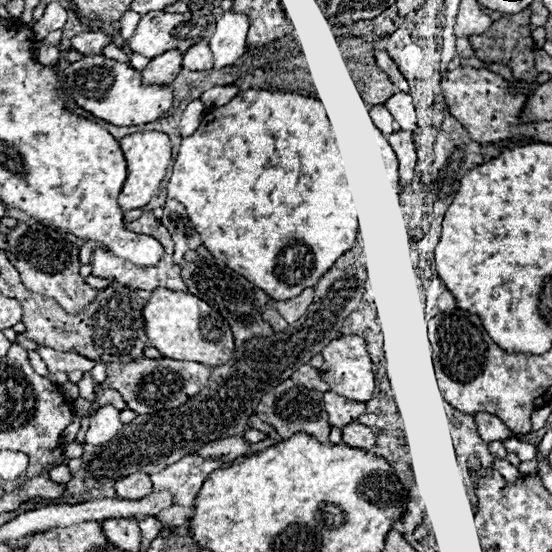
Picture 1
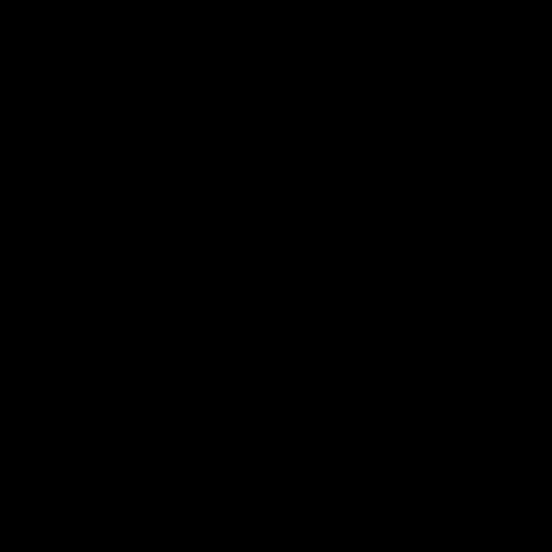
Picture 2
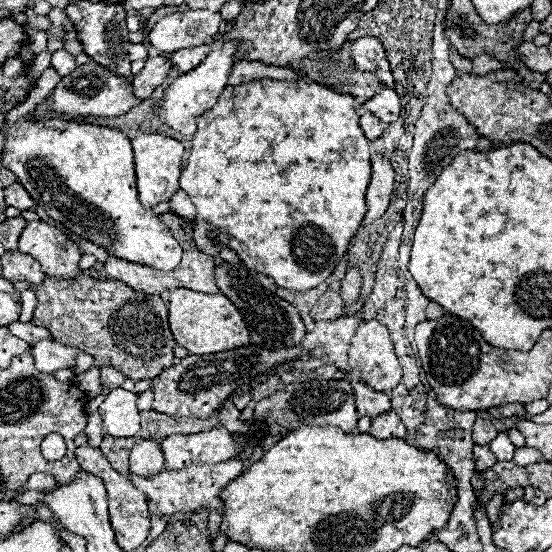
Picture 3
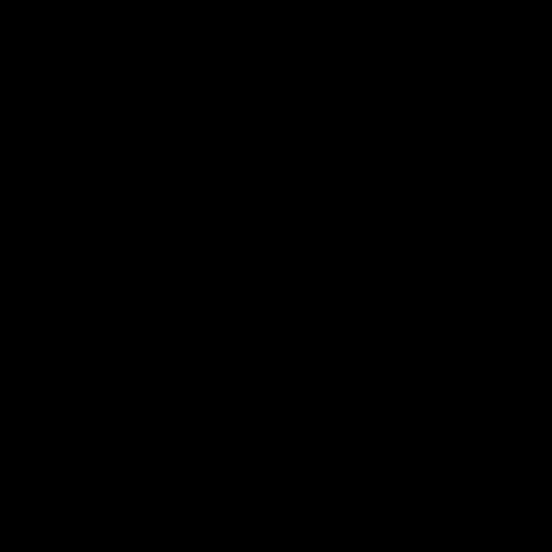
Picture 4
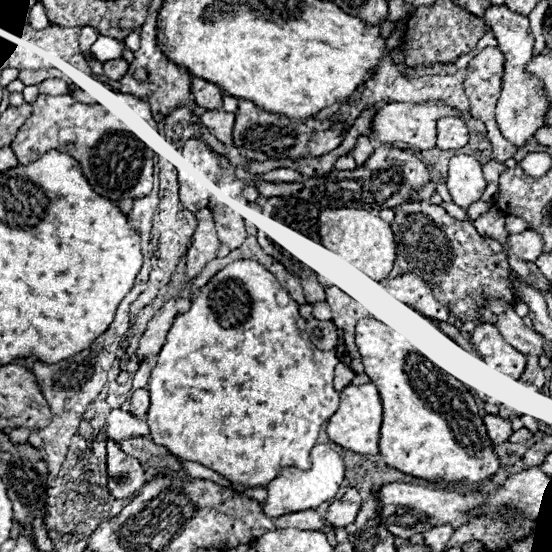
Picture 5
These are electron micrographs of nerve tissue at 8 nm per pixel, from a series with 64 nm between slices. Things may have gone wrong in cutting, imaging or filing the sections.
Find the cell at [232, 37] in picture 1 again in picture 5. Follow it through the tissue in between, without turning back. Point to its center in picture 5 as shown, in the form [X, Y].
[296, 489]

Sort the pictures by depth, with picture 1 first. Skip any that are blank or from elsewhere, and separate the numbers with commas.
1, 3, 5

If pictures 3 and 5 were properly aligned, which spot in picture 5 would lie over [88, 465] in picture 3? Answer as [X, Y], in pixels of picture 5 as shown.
[510, 137]

